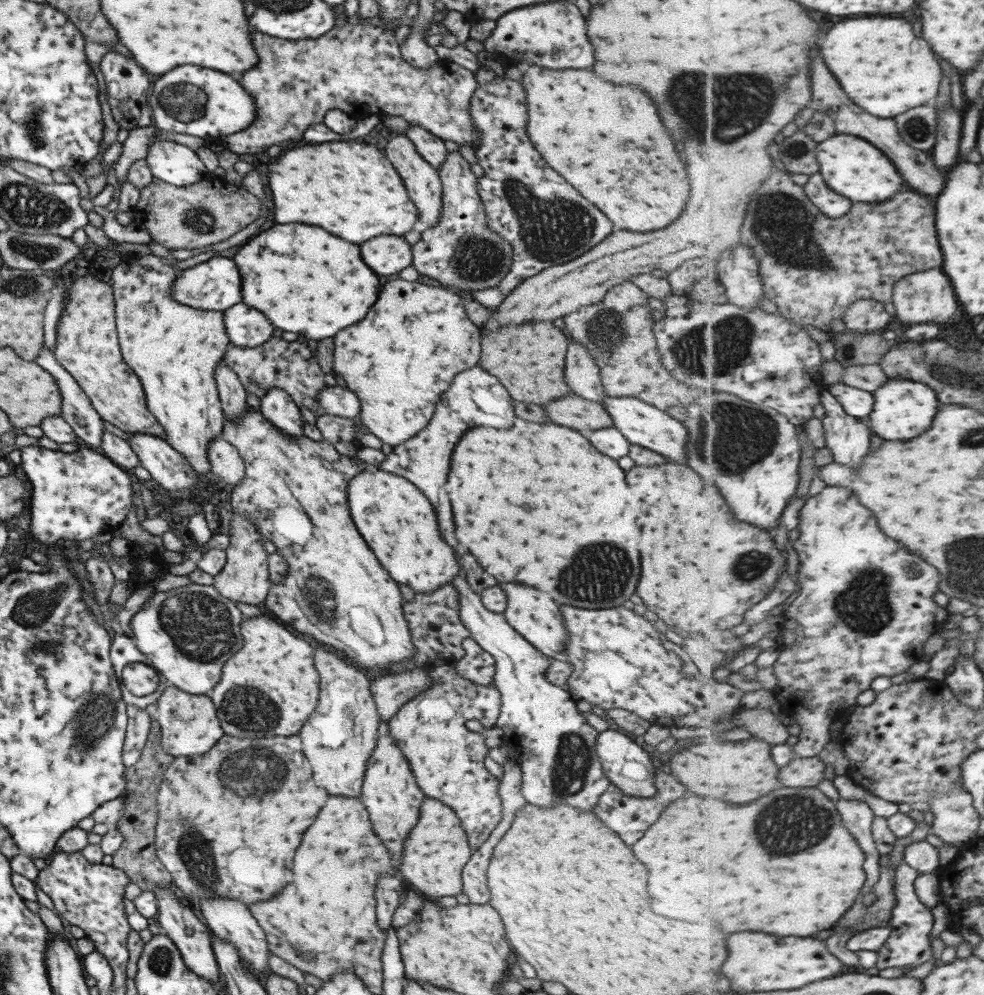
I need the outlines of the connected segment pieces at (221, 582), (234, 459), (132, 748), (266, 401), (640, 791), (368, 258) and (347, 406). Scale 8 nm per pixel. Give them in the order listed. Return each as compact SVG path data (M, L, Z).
M235 514L234 520L230 522L230 545L226 548L227 561L224 568L214 577L213 586L223 597L229 598L232 602L262 606L268 596L272 583L262 536L258 526L240 514Z
M221 436L212 438L208 447L211 472L226 484L236 486L245 477L245 464L235 446Z
M127 705L127 731L123 742L122 760L125 766L137 764L150 734L152 719L145 708Z
M274 387L267 390L261 398L261 413L277 426L284 434L291 437L300 438L303 434L303 420L300 415L299 406L292 400L286 392Z
M615 727L600 732L595 745L602 770L605 771L608 780L616 789L620 789L622 794L627 794L627 796L640 796L640 799L656 798L657 788L654 781L657 769L652 763L648 751L642 749L630 737L624 735L624 732L617 730Z
M378 236L370 238L360 246L362 260L382 276L398 274L400 270L413 264L413 254L410 244L400 236Z
M327 386L318 394L317 401L321 414L357 418L361 411L360 399L348 387Z

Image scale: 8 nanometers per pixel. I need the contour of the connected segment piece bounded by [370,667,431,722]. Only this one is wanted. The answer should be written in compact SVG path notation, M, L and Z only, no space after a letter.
M419 667L380 675L371 683L371 693L382 721L389 721L403 704L430 688L429 669Z

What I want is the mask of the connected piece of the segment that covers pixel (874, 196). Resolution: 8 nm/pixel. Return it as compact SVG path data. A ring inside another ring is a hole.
M842 134L838 138L829 138L830 142L821 142L818 145L818 160L822 165L821 174L826 182L834 186L840 194L852 198L854 202L884 202L896 196L900 190L906 188L906 180L894 166L894 162L872 142Z

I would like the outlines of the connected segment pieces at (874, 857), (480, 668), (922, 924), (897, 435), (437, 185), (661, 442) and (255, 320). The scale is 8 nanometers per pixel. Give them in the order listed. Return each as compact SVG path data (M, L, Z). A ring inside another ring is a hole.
M844 800L837 803L842 813L845 825L853 831L862 848L867 854L866 870L870 874L870 880L866 884L863 894L873 892L874 886L878 884L882 874L882 861L884 854L878 848L873 831L874 821L877 817L868 802L862 800Z
M473 638L462 641L465 654L457 660L452 668L462 675L462 678L471 680L482 686L493 684L495 673L495 660L488 652L484 651Z
M906 862L895 866L895 869L897 870L896 888L899 903L895 908L895 916L892 919L892 928L894 929L892 936L886 942L884 948L879 950L878 967L882 970L884 968L896 968L896 966L910 966L913 969L916 966L926 964L934 956L934 946L932 946L930 934L934 930L936 918L934 918L934 912L932 912L933 908L924 904L917 893L916 883L921 872Z
M890 379L876 392L877 405L868 418L875 434L886 440L912 440L934 426L934 418L940 412L941 397L923 382L908 379Z
M400 134L393 137L386 148L384 148L386 158L392 162L392 166L398 170L398 174L402 174L404 186L410 194L410 200L416 204L418 212L420 212L420 224L424 224L424 228L436 226L441 217L442 203L443 203L443 188L439 177L438 170L431 166L431 164L418 154L414 143L405 135Z
M606 396L600 403L610 415L613 427L617 428L629 443L653 450L666 457L668 461L685 464L685 444L688 440L688 431L683 422L639 398Z
M246 304L231 306L223 317L231 345L256 348L274 334L270 320L262 312L252 310Z

